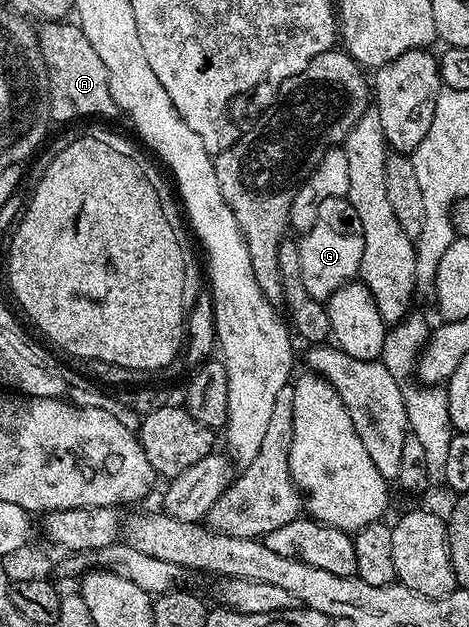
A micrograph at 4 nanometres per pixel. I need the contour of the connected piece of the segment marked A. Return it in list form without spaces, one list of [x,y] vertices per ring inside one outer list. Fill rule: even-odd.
[[[46,22],[41,25],[43,28],[36,32],[36,48],[40,53],[40,59],[44,65],[46,79],[51,85],[54,84],[58,89],[53,89],[49,97],[50,119],[58,120],[78,120],[81,116],[110,116],[115,115],[116,107],[114,99],[108,86],[108,70],[104,70],[104,62],[100,62],[100,54],[92,50],[92,42],[84,38],[82,29],[74,22]]]

